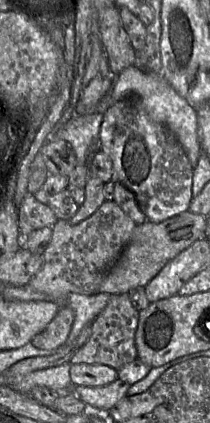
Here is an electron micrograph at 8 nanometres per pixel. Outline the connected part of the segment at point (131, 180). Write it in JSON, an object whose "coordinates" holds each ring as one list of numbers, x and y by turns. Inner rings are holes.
{"coordinates":[[130,100,110,105,103,113,100,149,111,159,114,179,129,188,147,220,159,223,189,209,193,199,193,167,174,135,152,121]]}

